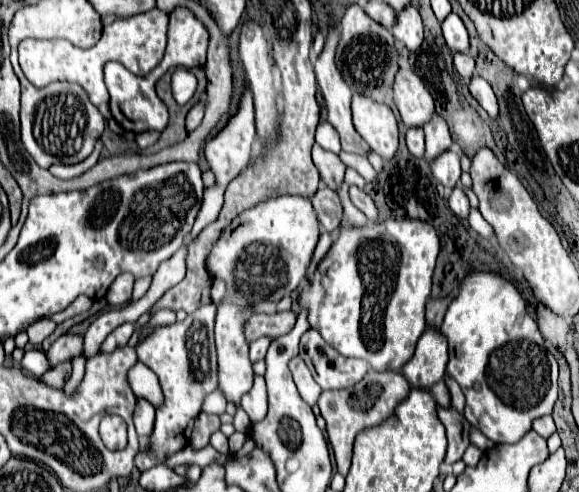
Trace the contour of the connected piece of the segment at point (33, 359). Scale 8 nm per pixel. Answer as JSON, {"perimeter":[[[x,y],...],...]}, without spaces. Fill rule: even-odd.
{"perimeter":[[[31,347],[25,351],[25,357],[21,359],[21,367],[25,371],[29,371],[31,375],[35,377],[41,377],[41,373],[45,373],[49,369],[49,363],[47,363],[47,357],[41,349],[37,347]]]}

